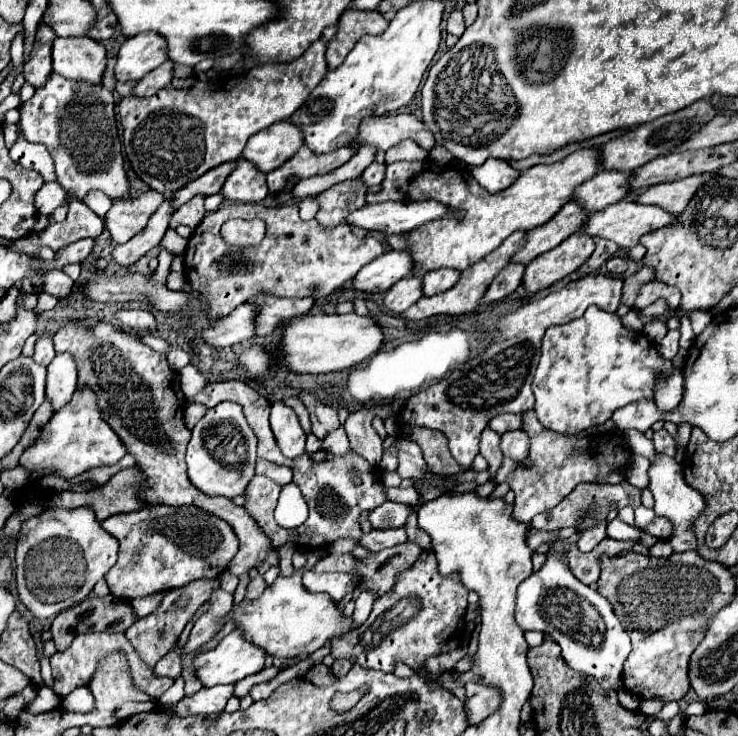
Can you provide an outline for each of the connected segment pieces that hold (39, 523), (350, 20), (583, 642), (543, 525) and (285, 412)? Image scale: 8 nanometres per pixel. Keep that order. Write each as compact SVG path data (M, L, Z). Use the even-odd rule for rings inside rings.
M88 508L46 510L40 516L34 516L22 524L22 536L16 544L18 596L36 618L52 618L64 612L66 608L82 602L92 592L94 584L100 578L104 578L104 574L116 564L116 558L118 558L118 540L114 540L114 536L110 536L100 526L94 512L90 512Z
M354 8L344 10L338 22L338 34L334 40L328 42L328 48L326 48L326 60L330 70L338 68L344 62L344 58L360 40L360 36L382 34L386 26L388 26L388 20L378 10L370 10L370 12L362 12Z
M550 548L546 562L538 572L532 572L520 586L516 598L516 622L528 630L540 630L552 636L560 648L566 664L586 676L594 676L604 688L618 688L622 664L630 654L630 632L614 616L610 602L598 594L596 588L582 584L566 564L564 556Z
M622 480L620 484L578 484L566 498L562 498L562 502L556 508L538 514L532 520L532 526L536 530L576 528L576 534L580 534L582 530L592 528L598 522L602 522L604 520L604 514L608 514L612 508L620 510L624 506L632 506L632 508L638 508L640 506L640 490L634 488L626 480Z
M270 402L270 410L272 410L270 426L272 426L272 432L276 436L276 442L282 450L282 454L286 458L300 456L304 452L306 434L300 428L296 412L282 402Z

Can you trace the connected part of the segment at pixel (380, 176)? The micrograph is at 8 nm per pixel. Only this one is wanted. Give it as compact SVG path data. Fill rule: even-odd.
M369 165L361 175L364 184L367 187L380 185L385 177L385 168L381 165Z

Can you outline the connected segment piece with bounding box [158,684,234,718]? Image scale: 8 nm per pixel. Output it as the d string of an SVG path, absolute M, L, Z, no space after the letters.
M214 686L214 688L202 688L194 696L184 696L176 704L162 706L158 704L158 712L170 716L170 718L188 718L198 714L220 714L228 702L228 698L234 694L230 686Z

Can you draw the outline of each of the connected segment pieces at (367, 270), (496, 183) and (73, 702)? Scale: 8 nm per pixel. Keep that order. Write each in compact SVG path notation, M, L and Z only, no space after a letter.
M388 250L358 272L354 278L354 288L362 292L386 292L398 280L406 278L414 272L414 260L408 250Z
M486 160L486 164L482 164L480 168L470 168L470 172L480 182L480 186L484 186L492 194L506 190L520 176L520 172L504 160Z
M76 688L62 700L62 708L72 712L90 712L94 710L94 696L88 688Z

